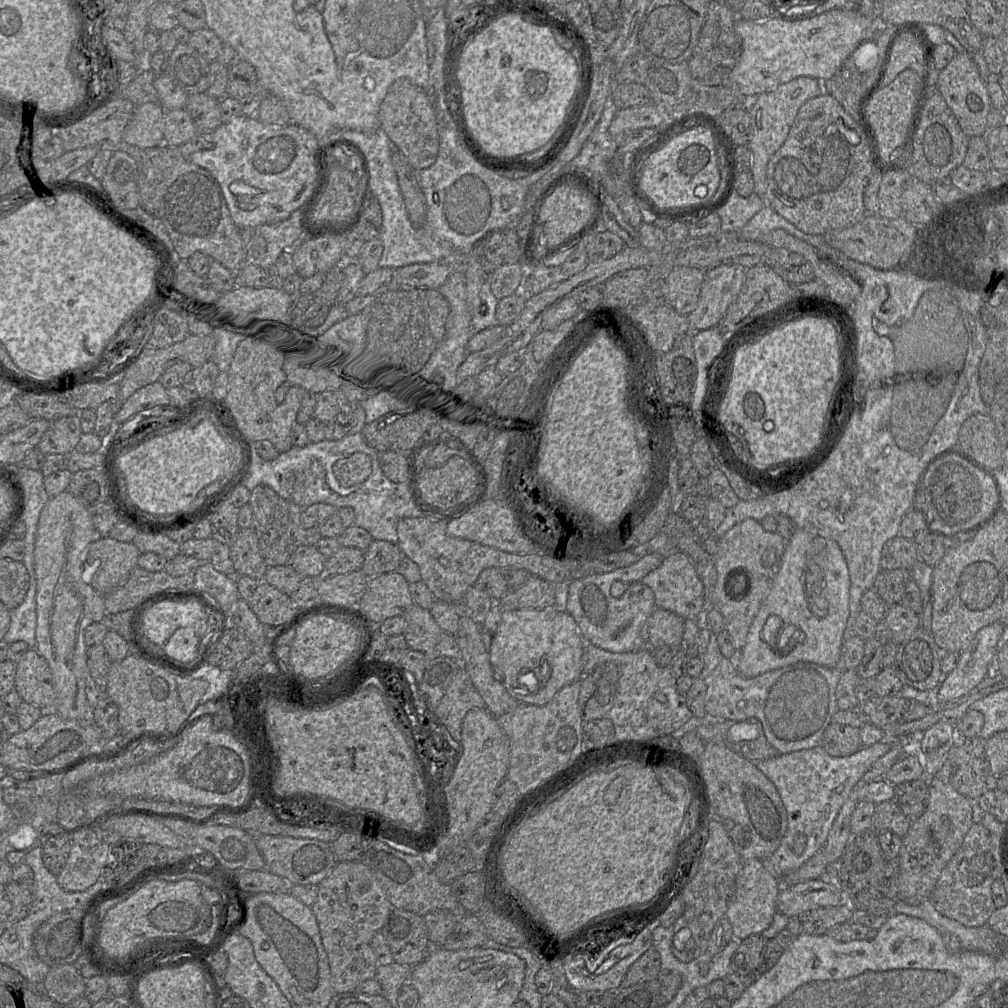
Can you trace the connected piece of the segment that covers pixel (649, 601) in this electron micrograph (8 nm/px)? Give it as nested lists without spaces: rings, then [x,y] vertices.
[[[651,553],[627,567],[556,583],[554,607],[573,616],[581,637],[587,643],[614,653],[640,650],[645,645],[646,621],[656,608],[652,589],[641,579],[659,567],[664,556]]]

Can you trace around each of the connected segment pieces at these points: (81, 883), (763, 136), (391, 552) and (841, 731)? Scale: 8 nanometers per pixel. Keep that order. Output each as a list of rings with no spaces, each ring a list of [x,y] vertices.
[[[86,828],[70,835],[71,849],[61,872],[57,875],[57,882],[64,890],[82,892],[97,882],[109,859],[109,845],[100,839],[98,831],[99,829]]]
[[[798,77],[751,99],[749,113],[752,124],[752,135],[748,143],[752,154],[750,172],[754,180],[754,193],[759,197],[764,198],[766,191],[767,164],[773,154],[786,140],[799,108],[807,100],[819,94],[820,86],[816,79]]]
[[[372,540],[364,550],[361,571],[369,578],[378,574],[396,571],[402,558],[397,544],[384,540]]]
[[[830,723],[824,731],[821,746],[831,756],[852,755],[863,747],[860,728],[840,723]]]

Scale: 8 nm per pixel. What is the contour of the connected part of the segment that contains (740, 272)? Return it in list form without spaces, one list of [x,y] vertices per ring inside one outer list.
[[[723,264],[705,272],[696,308],[687,316],[691,331],[717,326],[740,292],[747,268]]]

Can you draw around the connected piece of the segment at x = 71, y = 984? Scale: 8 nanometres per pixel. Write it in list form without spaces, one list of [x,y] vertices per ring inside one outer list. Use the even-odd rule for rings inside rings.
[[[74,964],[52,966],[43,981],[48,996],[63,1006],[84,995],[85,981]]]

